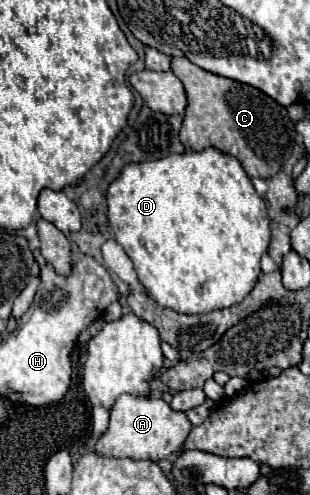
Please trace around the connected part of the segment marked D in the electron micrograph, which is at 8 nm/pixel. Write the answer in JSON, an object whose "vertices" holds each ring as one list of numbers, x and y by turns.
{"vertices":[[215,148,127,164,107,190,107,208,115,240,131,258,149,296,165,308,179,314,207,314,229,308,243,302,261,274,261,256,267,252,271,240,265,202,255,192,239,160]]}

